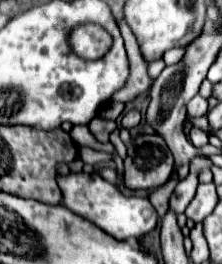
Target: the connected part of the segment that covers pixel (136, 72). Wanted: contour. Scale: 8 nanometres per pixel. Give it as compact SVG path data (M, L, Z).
M120 21L120 31L122 31L122 37L124 37L124 43L126 43L126 53L128 53L128 59L130 59L130 79L128 79L124 89L118 89L112 95L112 101L130 103L130 101L134 101L134 97L138 97L140 93L146 93L150 89L152 79L146 73L146 61L142 61L136 37L130 33L130 29L124 21Z

